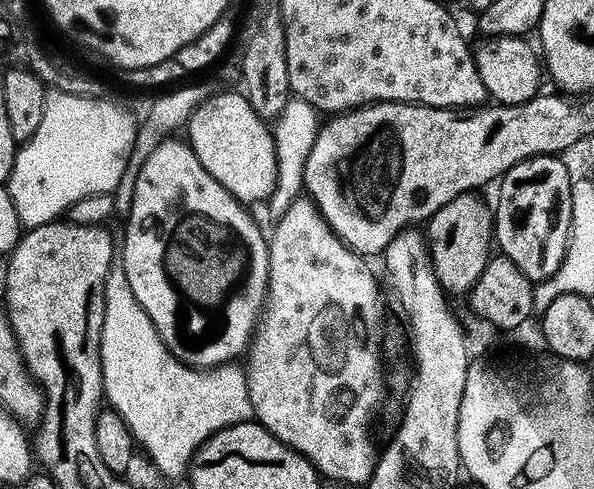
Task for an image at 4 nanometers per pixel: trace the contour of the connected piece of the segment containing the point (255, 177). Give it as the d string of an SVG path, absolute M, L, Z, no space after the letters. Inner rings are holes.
M215 92L212 97L202 102L189 117L187 131L189 131L188 144L193 146L199 163L203 163L205 170L226 189L234 202L265 201L272 195L273 188L277 185L279 150L273 142L273 134L266 118L262 117L255 106L249 102L248 96L244 92Z

